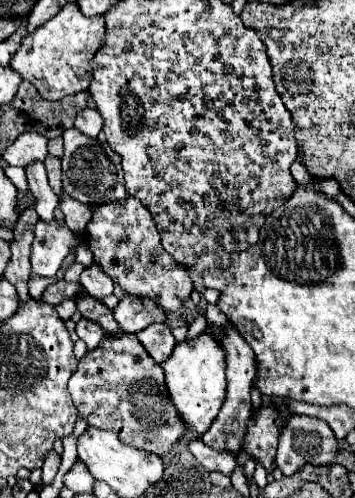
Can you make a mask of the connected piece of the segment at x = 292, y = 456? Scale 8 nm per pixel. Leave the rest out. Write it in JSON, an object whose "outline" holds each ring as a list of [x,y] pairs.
{"outline":[[[292,414],[280,436],[280,444],[278,444],[278,452],[276,452],[276,466],[282,470],[284,476],[292,476],[292,474],[296,474],[296,470],[304,468],[306,464],[312,464],[312,466],[332,464],[336,450],[338,450],[338,442],[334,438],[334,432],[330,430],[330,426],[324,420]]]}

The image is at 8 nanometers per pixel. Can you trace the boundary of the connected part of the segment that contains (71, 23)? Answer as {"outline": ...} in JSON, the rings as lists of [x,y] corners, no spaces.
{"outline":[[[66,4],[54,18],[44,22],[36,32],[30,32],[22,40],[20,50],[10,60],[10,68],[16,70],[24,80],[32,82],[44,100],[60,100],[68,94],[84,92],[92,80],[90,60],[98,52],[104,32],[106,26],[102,16],[86,18],[76,4]]]}

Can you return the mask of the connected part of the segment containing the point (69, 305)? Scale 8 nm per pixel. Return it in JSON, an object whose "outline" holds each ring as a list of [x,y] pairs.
{"outline":[[[64,300],[64,302],[60,302],[60,304],[56,306],[56,312],[58,312],[58,316],[60,316],[62,320],[68,320],[68,318],[76,312],[76,302],[74,302],[74,300]]]}

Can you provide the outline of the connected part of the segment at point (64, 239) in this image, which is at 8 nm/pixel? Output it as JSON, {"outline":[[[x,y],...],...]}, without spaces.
{"outline":[[[38,220],[34,226],[34,254],[32,254],[32,274],[54,276],[64,258],[74,254],[76,248],[88,240],[88,232],[74,232],[64,222]]]}

